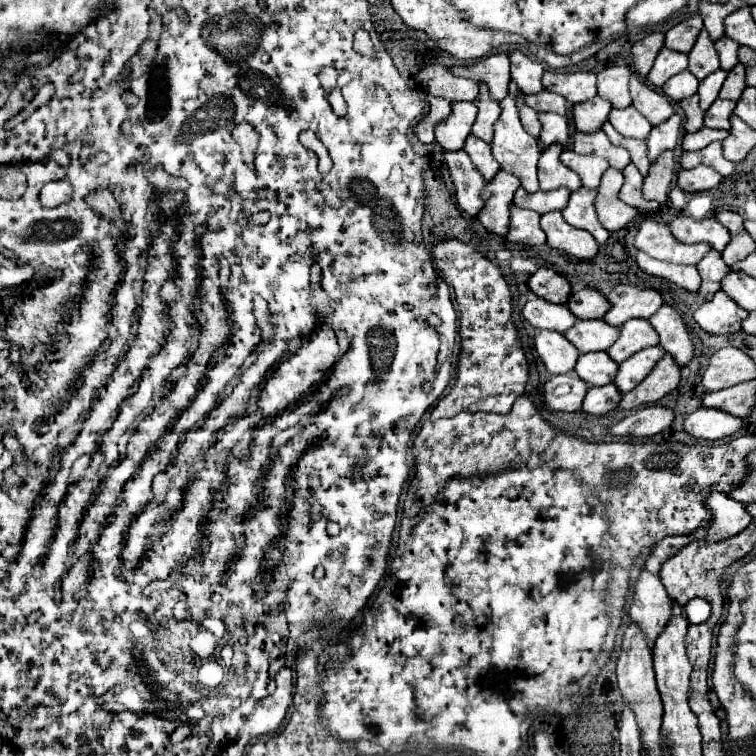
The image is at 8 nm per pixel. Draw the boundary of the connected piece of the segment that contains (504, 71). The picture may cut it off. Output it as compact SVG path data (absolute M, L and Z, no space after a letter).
M507 53L489 55L477 63L473 63L471 67L469 65L453 67L451 73L459 75L459 77L473 77L481 83L487 83L489 93L495 101L501 101L509 93L511 77L509 77L509 55Z

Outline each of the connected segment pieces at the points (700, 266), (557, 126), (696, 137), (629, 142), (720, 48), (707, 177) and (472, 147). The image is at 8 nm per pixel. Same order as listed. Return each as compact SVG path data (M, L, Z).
M709 251L707 257L703 257L697 263L697 271L699 271L701 279L703 279L703 283L701 283L701 287L699 287L697 293L705 301L711 301L711 297L721 289L721 279L729 273L729 267L723 263L721 253Z
M539 113L539 121L543 125L541 135L537 139L541 151L545 151L553 143L559 143L559 145L567 147L567 141L569 141L569 123L567 123L567 117L555 115L555 113Z
M703 127L701 131L691 133L691 135L687 133L683 137L683 151L699 151L713 141L723 141L727 137L727 133L729 131L715 131L715 129L707 129L707 127Z
M605 123L605 125L603 125L603 131L607 133L607 137L609 137L609 141L611 141L613 145L625 147L625 149L631 153L631 163L637 165L637 169L641 171L641 175L647 175L651 161L647 159L647 145L645 145L645 141L629 139L629 137L619 135L619 133L613 129L611 123Z
M721 37L719 41L715 41L715 49L719 53L719 59L721 59L721 67L725 71L729 71L731 67L735 67L739 63L739 57L737 57L737 51L739 51L739 45L729 39L729 37Z
M695 167L695 169L681 169L677 175L677 185L683 191L689 193L697 193L697 191L709 191L713 187L717 187L721 183L721 175L715 173L715 169L711 167Z
M469 135L463 149L469 153L473 165L479 169L479 173L481 173L487 181L491 181L491 179L495 177L495 173L501 169L501 165L495 161L495 157L493 157L493 153L491 153L491 145L487 145L485 141L475 139L473 135Z

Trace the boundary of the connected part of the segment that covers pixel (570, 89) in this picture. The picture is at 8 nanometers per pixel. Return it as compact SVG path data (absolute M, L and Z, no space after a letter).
M545 71L543 87L563 95L569 103L577 105L589 101L597 95L597 79L595 73L555 73Z

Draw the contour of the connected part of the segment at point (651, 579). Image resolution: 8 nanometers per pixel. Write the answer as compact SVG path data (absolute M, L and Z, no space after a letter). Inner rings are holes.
M645 569L635 581L629 617L639 623L639 627L647 635L649 647L653 647L657 635L663 631L671 617L671 597L661 585L661 579Z

